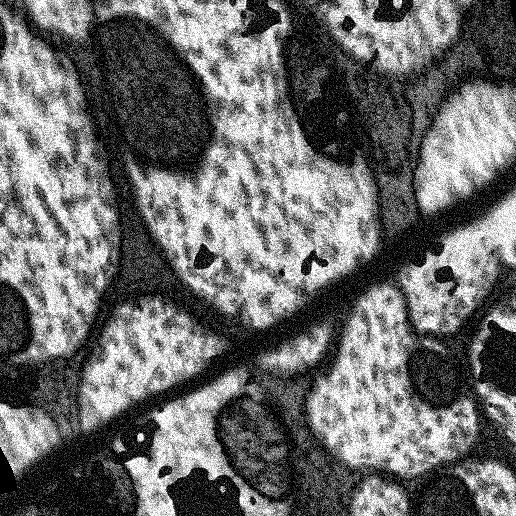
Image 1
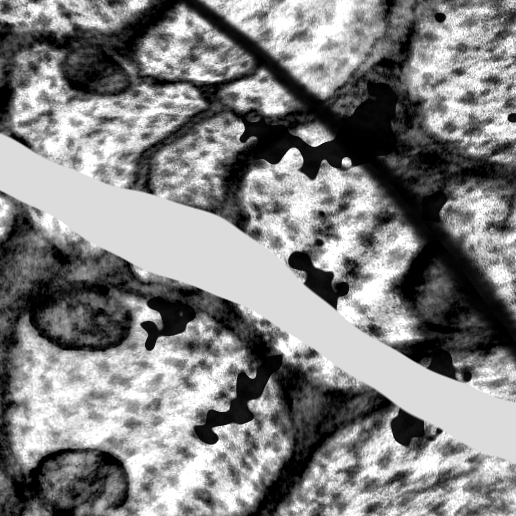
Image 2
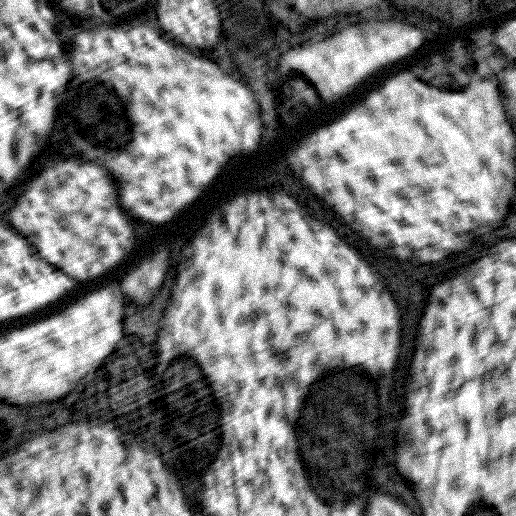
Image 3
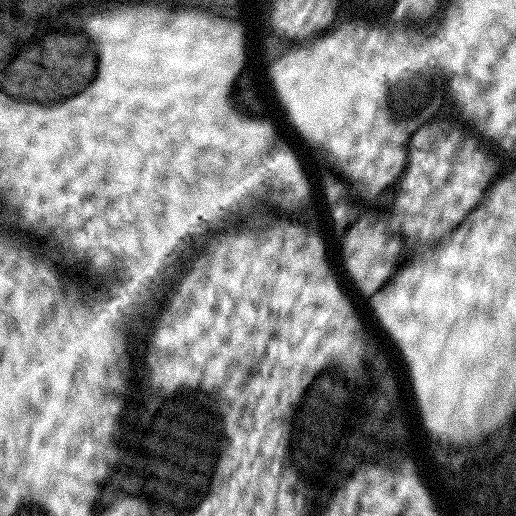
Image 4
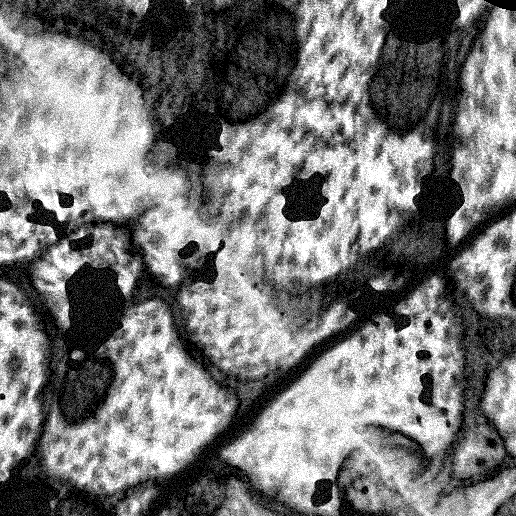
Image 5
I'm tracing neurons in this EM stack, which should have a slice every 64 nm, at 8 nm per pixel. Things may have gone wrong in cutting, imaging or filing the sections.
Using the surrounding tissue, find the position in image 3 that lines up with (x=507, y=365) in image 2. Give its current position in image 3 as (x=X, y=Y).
(x=417, y=450)

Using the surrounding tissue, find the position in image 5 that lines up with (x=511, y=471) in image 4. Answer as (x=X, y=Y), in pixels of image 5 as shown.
(x=7, y=7)

